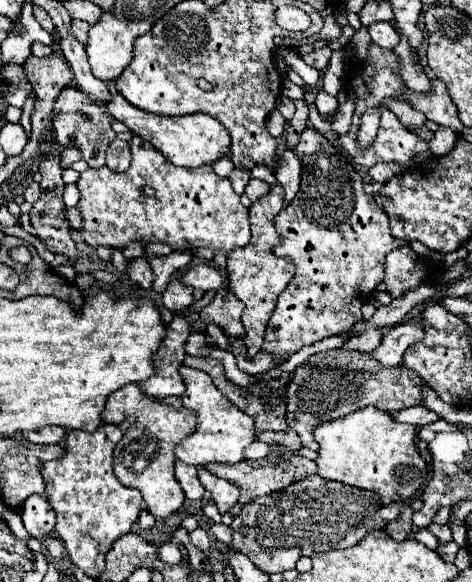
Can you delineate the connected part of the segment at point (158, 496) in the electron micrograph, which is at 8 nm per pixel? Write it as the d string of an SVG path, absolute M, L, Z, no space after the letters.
M128 384L110 394L102 412L102 422L118 424L126 416L134 416L136 424L126 430L118 446L114 448L114 472L122 484L134 486L142 492L146 508L156 518L168 518L184 502L184 492L172 474L176 462L174 448L180 440L188 438L196 430L196 412L182 406L180 400L154 400L146 396L138 384Z

